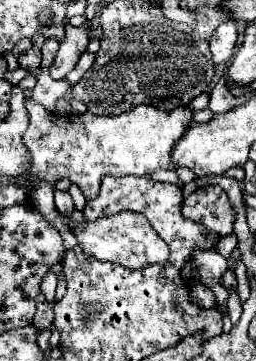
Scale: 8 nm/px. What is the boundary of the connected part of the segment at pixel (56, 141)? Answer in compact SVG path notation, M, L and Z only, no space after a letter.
M25 102L25 106L27 106L27 112L29 112L29 128L27 128L27 132L25 132L25 136L23 136L23 144L31 150L31 178L29 178L29 182L31 182L31 186L29 186L29 190L33 190L33 186L39 182L39 180L45 180L45 182L49 182L49 184L55 184L57 180L61 180L61 178L69 178L71 182L75 182L79 188L81 188L81 192L83 192L83 196L87 198L87 200L93 200L93 198L97 198L97 194L99 194L99 188L101 188L101 178L103 176L147 176L147 174L153 174L153 172L157 172L157 170L175 170L175 162L173 162L173 158L171 158L171 154L173 154L173 148L175 148L175 144L181 140L181 136L191 128L191 124L193 124L193 108L191 106L177 106L177 108L173 108L173 110L161 110L161 108L157 108L157 106L145 106L145 104L141 104L141 106L135 106L135 108L131 108L131 110L127 110L127 112L123 112L123 114L119 114L119 116L95 116L95 114L81 114L81 116L77 116L77 114L47 114L47 112L43 112L43 108L41 106L35 106L35 102Z

